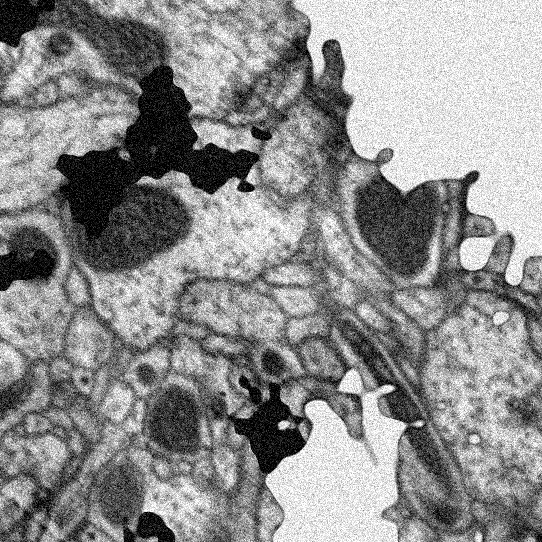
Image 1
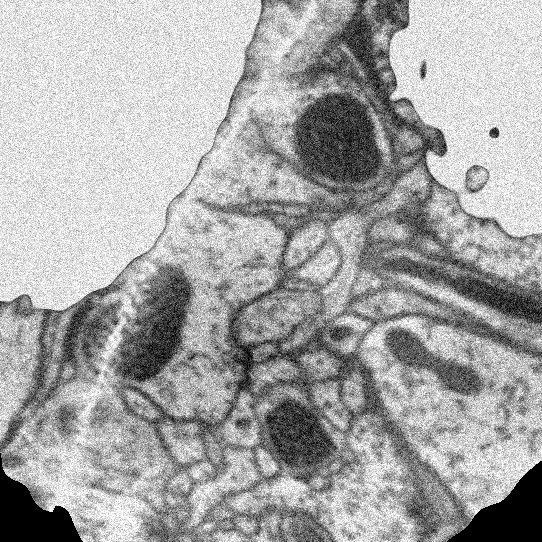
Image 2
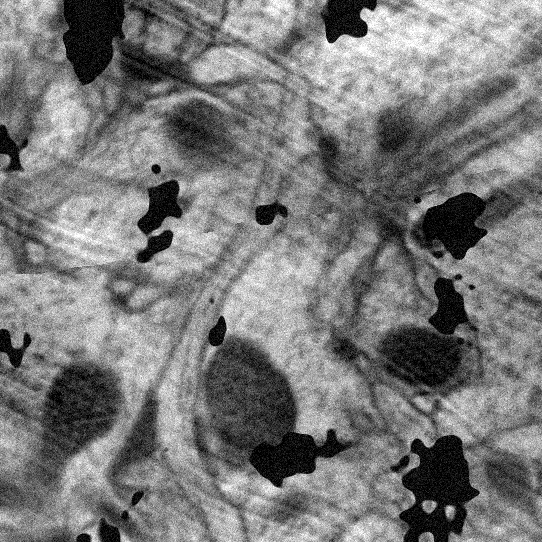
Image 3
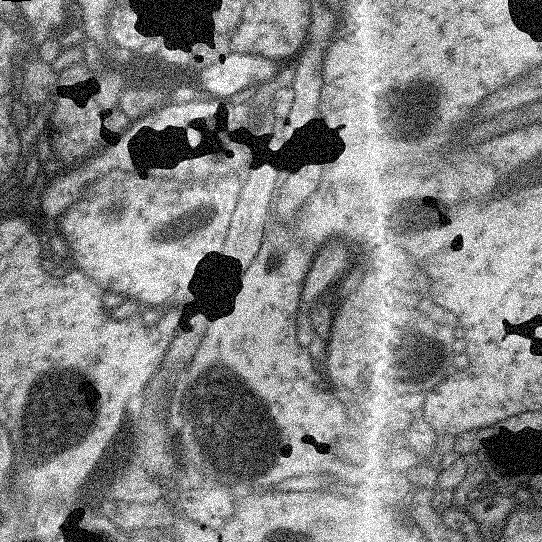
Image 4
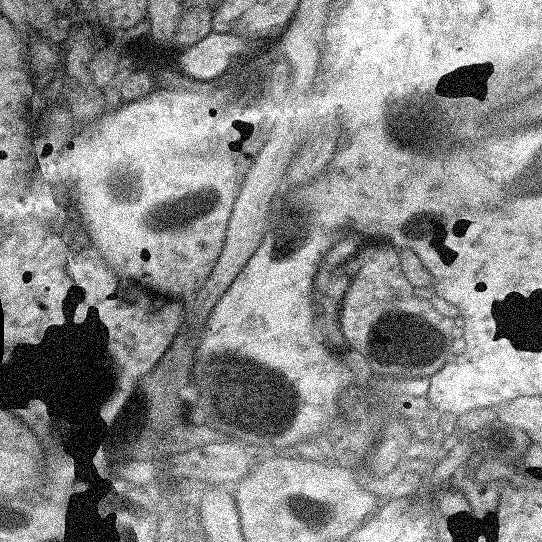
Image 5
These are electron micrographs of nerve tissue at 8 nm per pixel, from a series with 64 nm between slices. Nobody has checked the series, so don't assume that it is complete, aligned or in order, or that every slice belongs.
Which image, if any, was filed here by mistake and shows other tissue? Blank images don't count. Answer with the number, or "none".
none

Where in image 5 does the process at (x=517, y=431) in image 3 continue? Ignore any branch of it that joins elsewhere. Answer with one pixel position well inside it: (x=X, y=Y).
(x=534, y=414)

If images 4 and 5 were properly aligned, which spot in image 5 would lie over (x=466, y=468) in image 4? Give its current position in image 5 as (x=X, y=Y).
(x=463, y=453)

